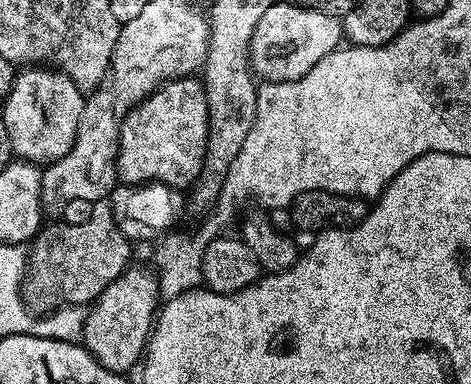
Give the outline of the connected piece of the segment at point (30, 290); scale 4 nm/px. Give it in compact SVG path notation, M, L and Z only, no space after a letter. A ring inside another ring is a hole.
M97 200L93 215L83 225L46 224L34 240L27 261L26 280L22 295L26 306L36 314L49 314L64 306L92 304L111 281L128 270L131 241L119 229L113 206L108 200Z

